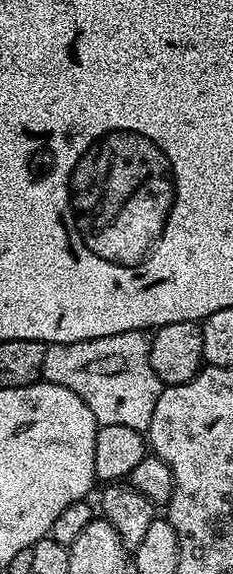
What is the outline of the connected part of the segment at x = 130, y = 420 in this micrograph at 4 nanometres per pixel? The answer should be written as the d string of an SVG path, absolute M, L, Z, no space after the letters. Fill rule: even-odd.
M141 331L85 342L48 344L41 370L42 380L63 385L82 397L99 425L126 425L144 432L148 430L163 386L149 364L149 344L148 336Z

